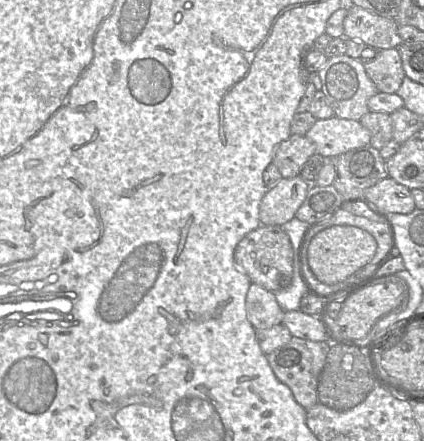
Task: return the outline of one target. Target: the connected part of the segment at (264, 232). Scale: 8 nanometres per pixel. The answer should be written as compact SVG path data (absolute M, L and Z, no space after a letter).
M260 225L248 233L236 246L234 260L253 284L260 285L271 292L282 291L291 283L294 249L282 225Z

